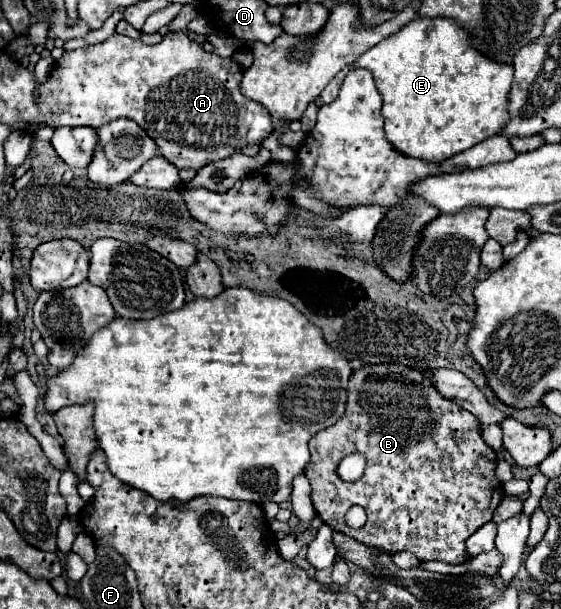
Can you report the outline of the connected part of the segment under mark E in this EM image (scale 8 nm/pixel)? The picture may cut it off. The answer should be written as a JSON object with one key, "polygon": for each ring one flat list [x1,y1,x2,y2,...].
{"polygon":[[447,18,411,20,399,32,369,48,369,52,355,60,351,68,367,68,373,72,375,84,383,96,385,138,397,152,409,158,419,158,425,162,443,162,491,136,501,134,501,130,511,120,507,106,513,82,513,66,495,64,493,60,479,56,479,52,471,48,467,32,463,32,459,24]]}

